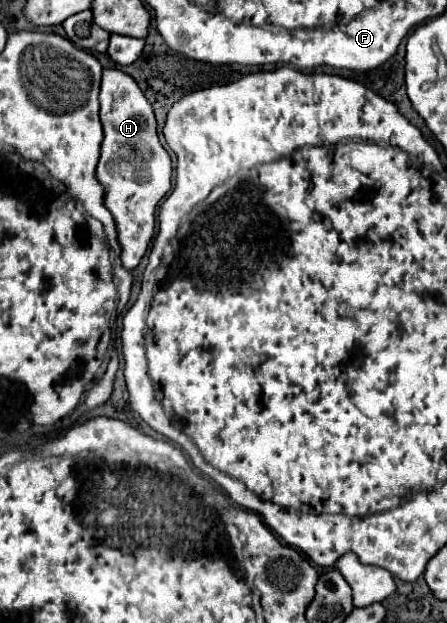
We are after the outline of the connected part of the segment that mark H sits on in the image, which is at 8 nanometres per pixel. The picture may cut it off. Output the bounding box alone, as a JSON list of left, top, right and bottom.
[98,69,172,269]

